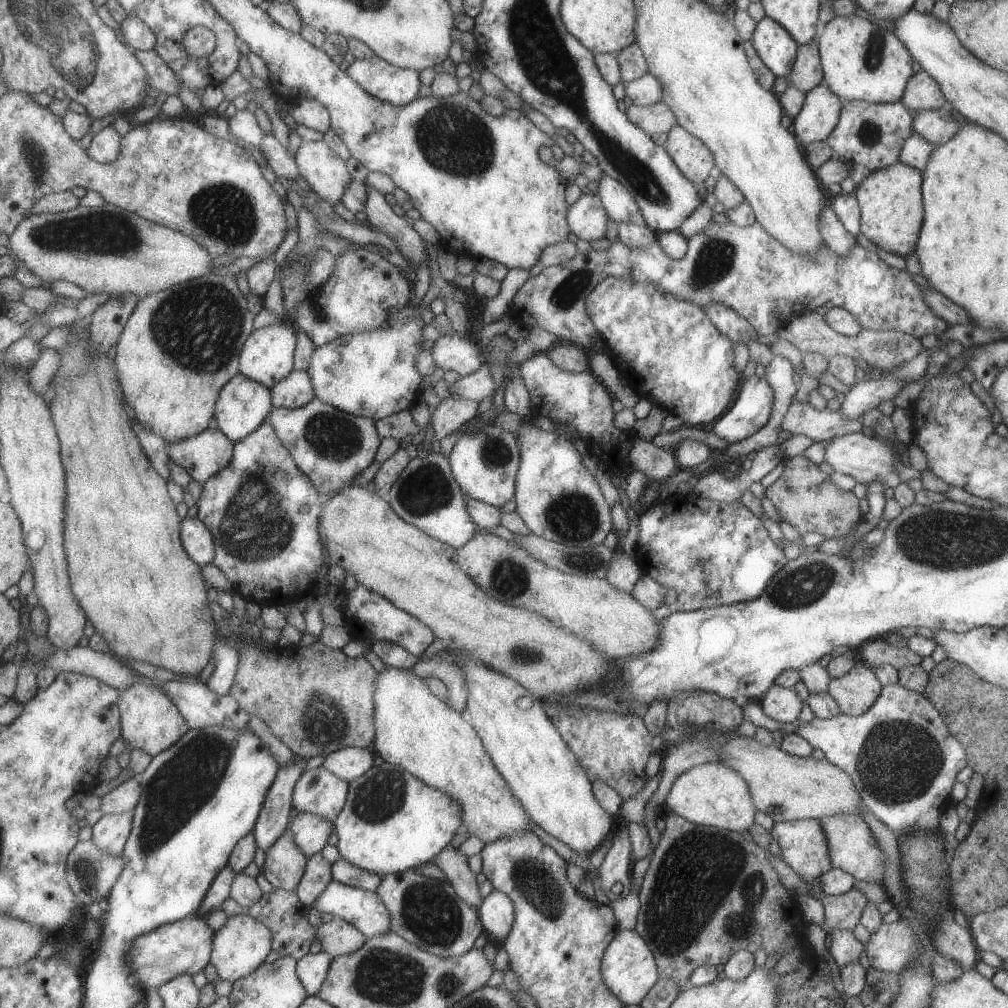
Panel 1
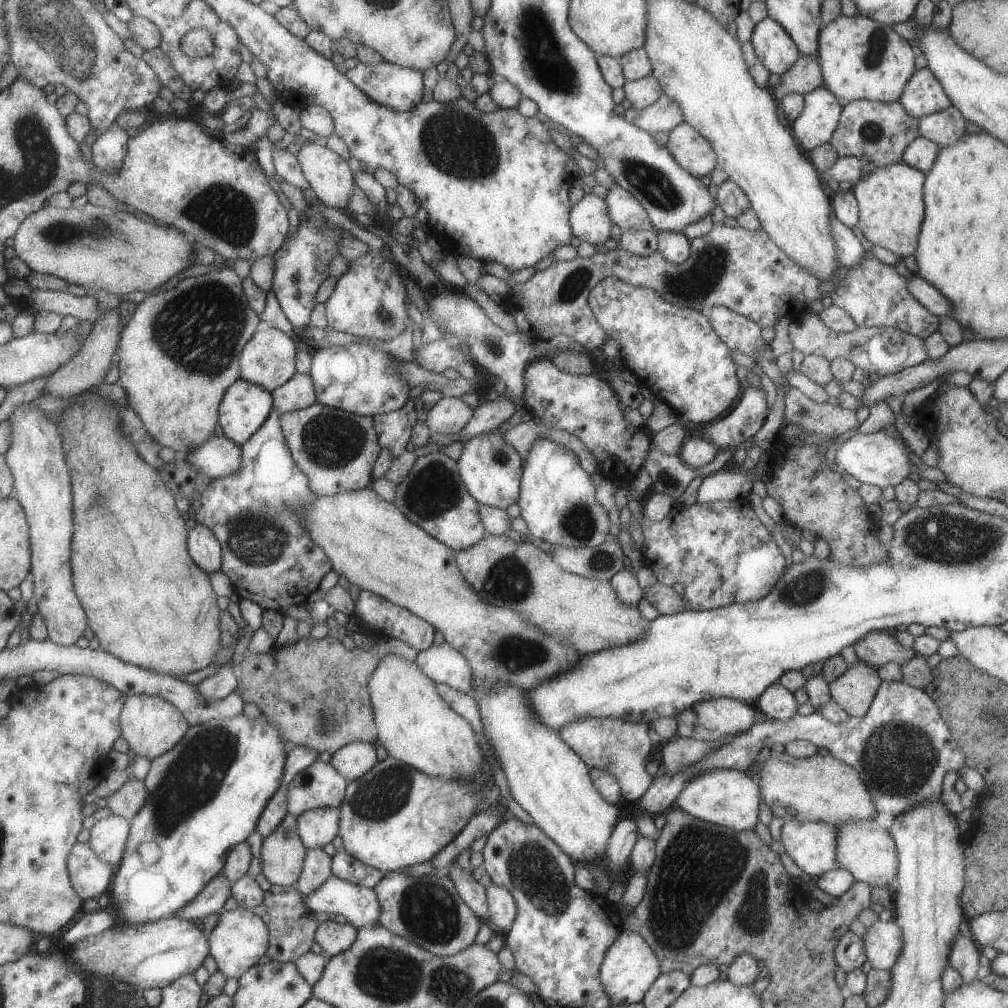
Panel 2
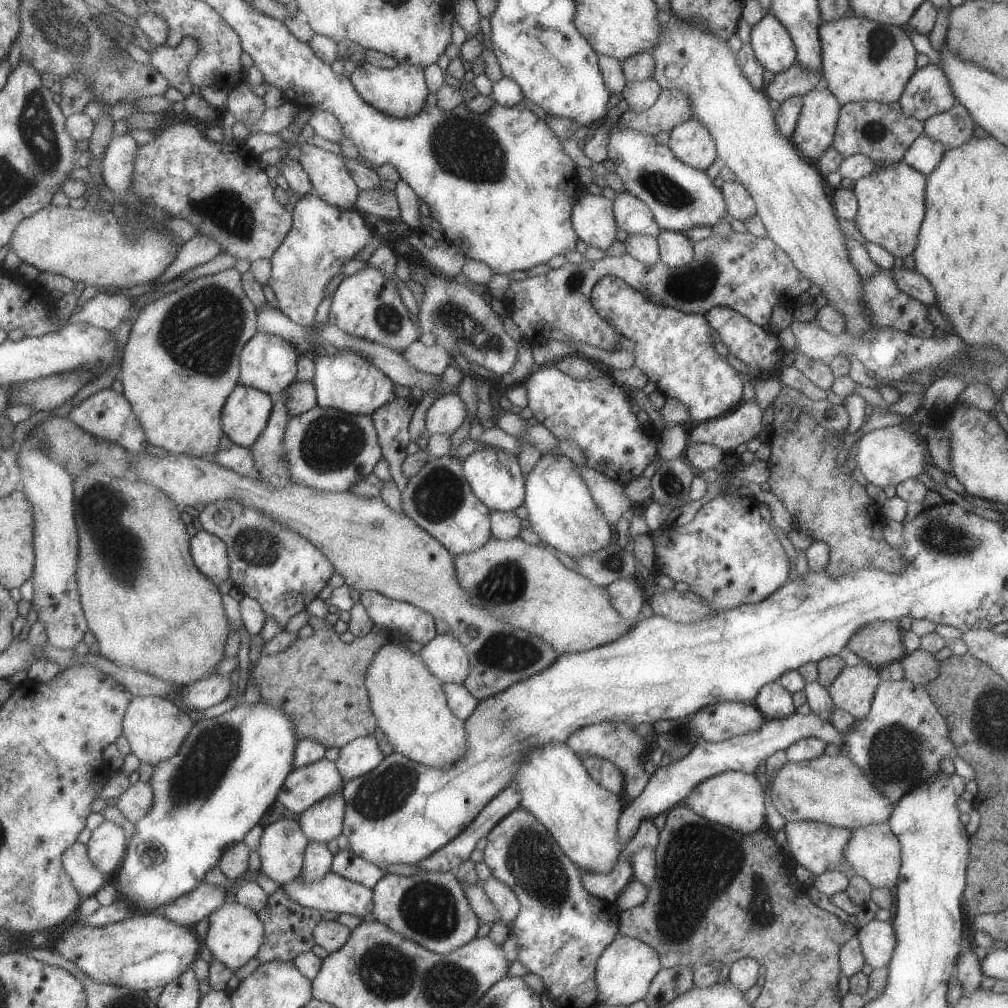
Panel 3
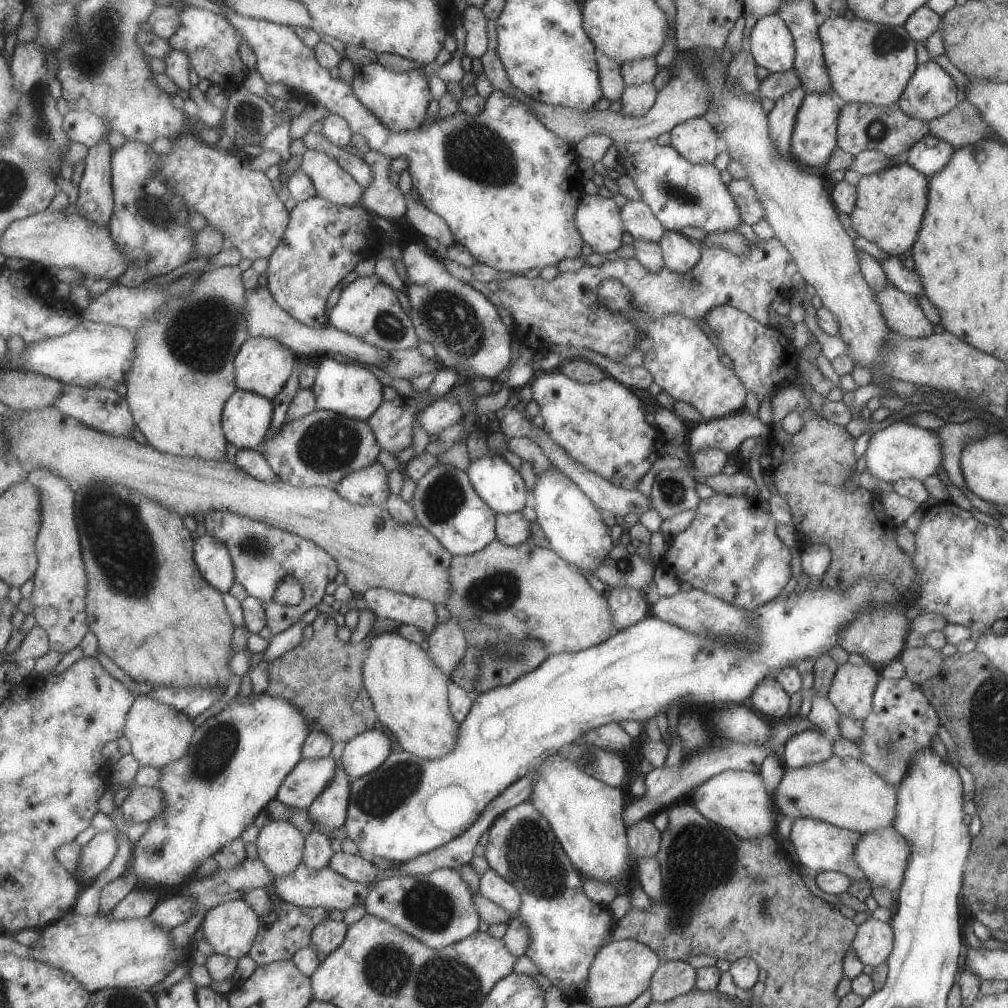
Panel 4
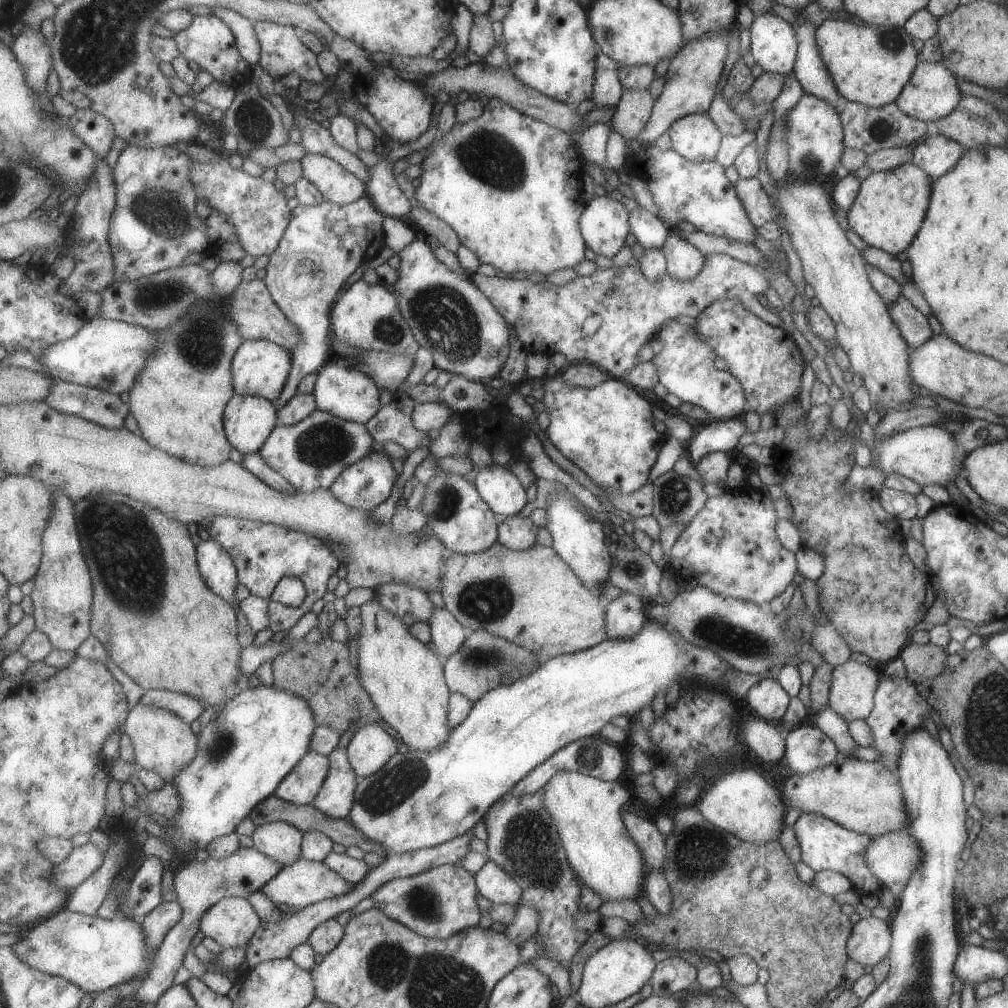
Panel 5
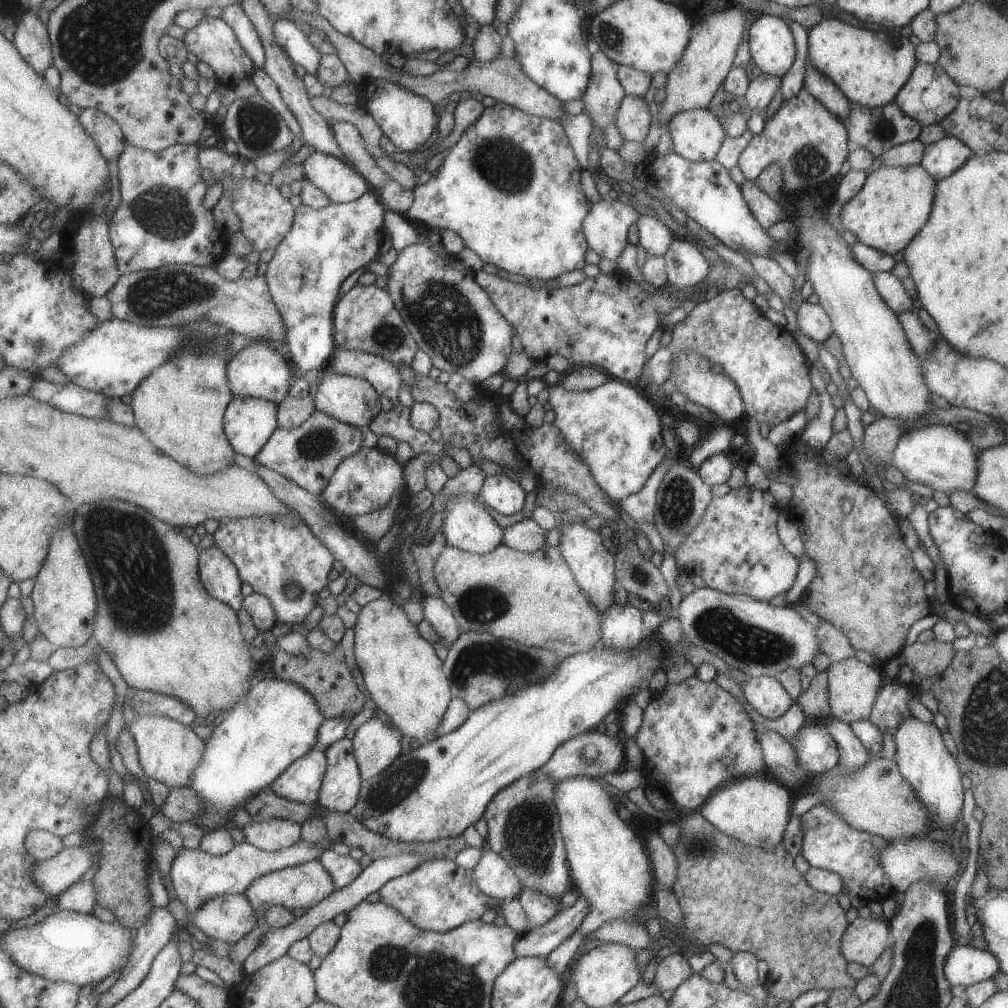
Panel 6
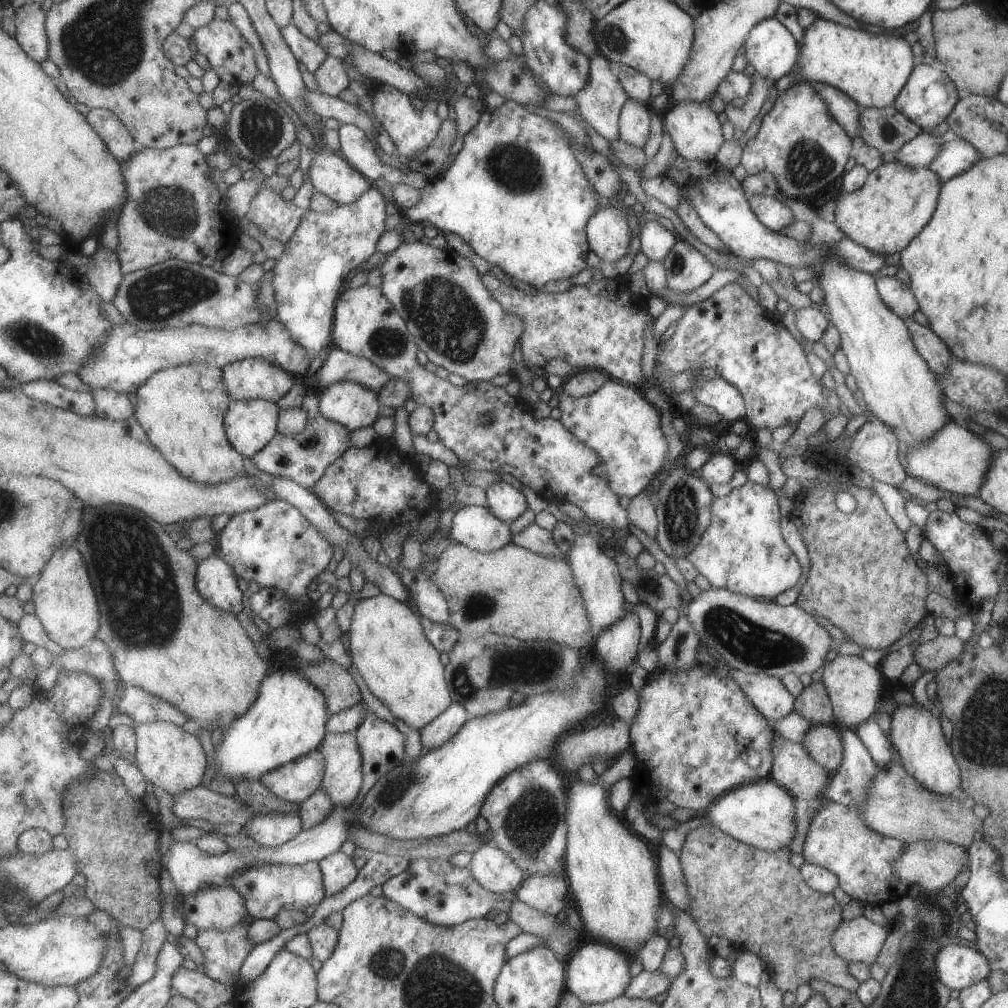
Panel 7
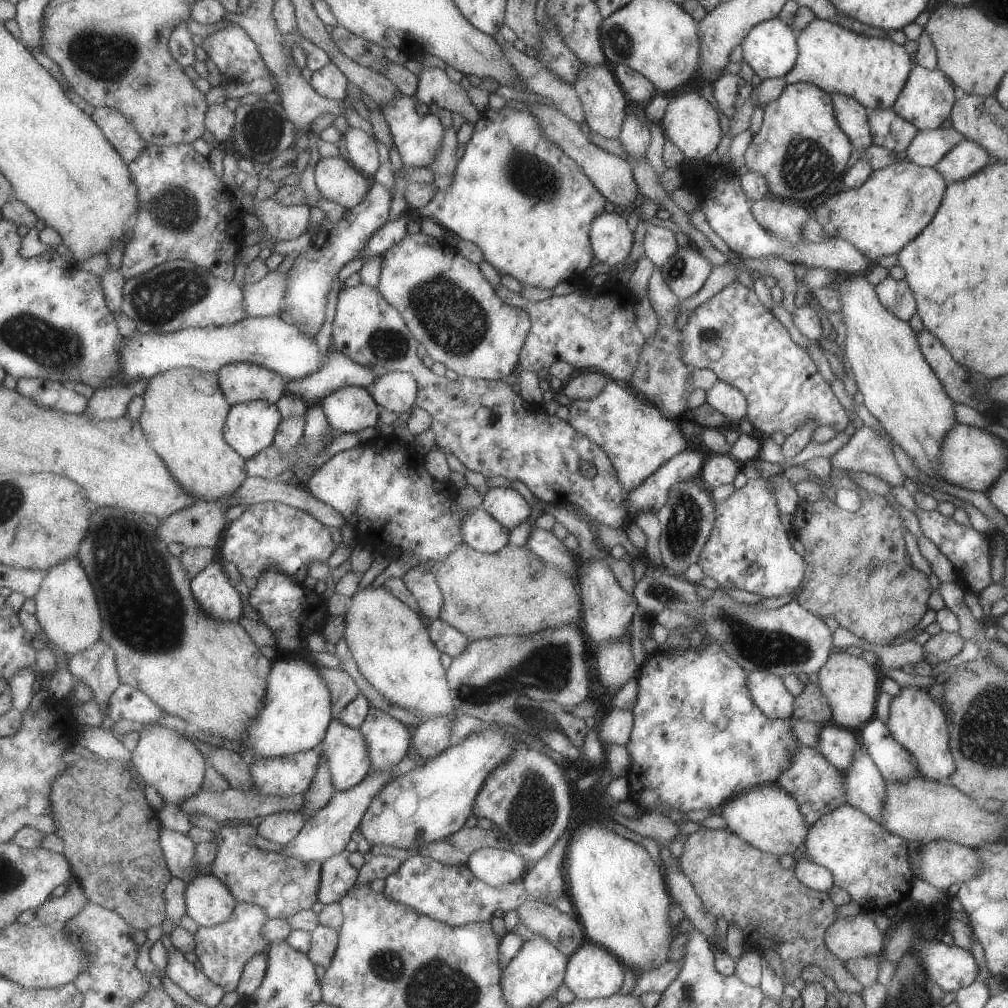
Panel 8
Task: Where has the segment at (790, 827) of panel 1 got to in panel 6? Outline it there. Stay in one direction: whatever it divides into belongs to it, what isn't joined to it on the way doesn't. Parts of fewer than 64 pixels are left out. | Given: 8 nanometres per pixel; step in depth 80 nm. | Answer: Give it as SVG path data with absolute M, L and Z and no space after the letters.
M823 803L807 809L801 816L802 851L800 854L809 867L825 869L841 877L849 897L857 896L863 903L880 902L897 893L882 871L878 854L886 846L886 840L868 832L850 827L838 814Z

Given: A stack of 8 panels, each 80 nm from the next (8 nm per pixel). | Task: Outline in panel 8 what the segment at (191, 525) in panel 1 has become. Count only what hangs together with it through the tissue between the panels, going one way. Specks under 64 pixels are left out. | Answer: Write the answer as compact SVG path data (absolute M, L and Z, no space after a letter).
M221 559L211 562L192 582L201 608L222 620L239 620L245 612L243 596L234 586L231 569Z

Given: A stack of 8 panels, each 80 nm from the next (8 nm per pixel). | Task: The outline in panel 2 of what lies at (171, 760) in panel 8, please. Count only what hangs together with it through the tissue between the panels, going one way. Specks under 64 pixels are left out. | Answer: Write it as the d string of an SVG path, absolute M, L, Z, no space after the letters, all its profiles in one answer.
M153 694L130 695L122 711L123 737L135 754L141 754L151 761L173 750L191 728L192 725L177 706Z

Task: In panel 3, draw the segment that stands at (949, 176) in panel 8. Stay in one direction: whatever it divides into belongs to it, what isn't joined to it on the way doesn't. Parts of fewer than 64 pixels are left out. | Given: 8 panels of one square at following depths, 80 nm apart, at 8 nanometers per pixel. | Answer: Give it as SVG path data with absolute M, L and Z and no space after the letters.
M921 134L909 145L903 161L926 177L941 162L945 151L939 141Z

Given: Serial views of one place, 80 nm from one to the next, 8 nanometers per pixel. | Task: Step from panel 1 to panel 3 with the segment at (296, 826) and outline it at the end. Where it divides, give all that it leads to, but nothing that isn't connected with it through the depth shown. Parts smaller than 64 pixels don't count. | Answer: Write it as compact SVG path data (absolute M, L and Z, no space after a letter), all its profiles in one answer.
M344 790L317 802L299 818L301 830L309 842L329 842L343 833L345 827Z

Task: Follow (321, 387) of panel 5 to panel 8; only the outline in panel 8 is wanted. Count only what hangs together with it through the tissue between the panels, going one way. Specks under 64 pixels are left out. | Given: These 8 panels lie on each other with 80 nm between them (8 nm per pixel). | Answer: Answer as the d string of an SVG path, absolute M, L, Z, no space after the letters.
M345 386L323 400L330 424L338 433L357 432L377 424L377 406L363 387Z

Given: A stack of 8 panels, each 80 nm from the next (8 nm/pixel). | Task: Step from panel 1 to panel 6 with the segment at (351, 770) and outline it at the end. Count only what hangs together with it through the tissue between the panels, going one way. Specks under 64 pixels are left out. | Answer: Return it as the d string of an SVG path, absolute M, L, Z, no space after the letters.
M374 715L355 729L352 745L363 781L387 769L402 753L393 730Z

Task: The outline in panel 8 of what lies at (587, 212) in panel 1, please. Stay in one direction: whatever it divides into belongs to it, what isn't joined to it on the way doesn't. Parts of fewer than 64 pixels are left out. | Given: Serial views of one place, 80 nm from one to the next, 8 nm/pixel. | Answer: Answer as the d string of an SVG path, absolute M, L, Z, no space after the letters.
M602 213L593 218L589 226L589 243L593 256L603 264L623 263L631 252L634 243L633 234L621 214Z

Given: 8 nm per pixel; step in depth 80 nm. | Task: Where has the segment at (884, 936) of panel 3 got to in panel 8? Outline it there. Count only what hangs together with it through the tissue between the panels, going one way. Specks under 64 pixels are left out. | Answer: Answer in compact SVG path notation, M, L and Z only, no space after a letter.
M862 911L855 916L839 918L825 930L823 941L838 960L855 960L865 956L880 956L883 946L881 932L873 918Z

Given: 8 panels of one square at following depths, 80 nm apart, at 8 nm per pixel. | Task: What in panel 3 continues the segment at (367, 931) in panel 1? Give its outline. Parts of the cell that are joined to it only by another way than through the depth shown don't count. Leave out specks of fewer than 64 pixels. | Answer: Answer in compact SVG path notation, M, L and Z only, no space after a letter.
M331 871L325 878L315 881L307 881L302 876L297 880L289 882L284 888L287 896L296 902L299 902L303 907L309 907L324 912L332 911L334 913L354 915L361 920L371 918L373 910L372 890L345 879L343 876Z

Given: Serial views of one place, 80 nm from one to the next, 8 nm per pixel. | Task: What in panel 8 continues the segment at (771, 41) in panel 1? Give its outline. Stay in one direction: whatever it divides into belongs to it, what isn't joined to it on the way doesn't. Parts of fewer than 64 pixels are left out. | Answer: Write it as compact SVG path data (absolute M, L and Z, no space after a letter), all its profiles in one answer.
M777 17L753 26L740 46L742 61L746 62L753 73L762 80L786 76L795 66L797 57L795 31Z

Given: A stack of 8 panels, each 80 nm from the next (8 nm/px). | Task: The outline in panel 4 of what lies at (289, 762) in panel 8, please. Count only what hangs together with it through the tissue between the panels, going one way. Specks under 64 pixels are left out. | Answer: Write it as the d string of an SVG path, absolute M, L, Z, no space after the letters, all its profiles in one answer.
M330 757L303 759L284 780L278 799L296 809L308 809L336 777L337 761Z

